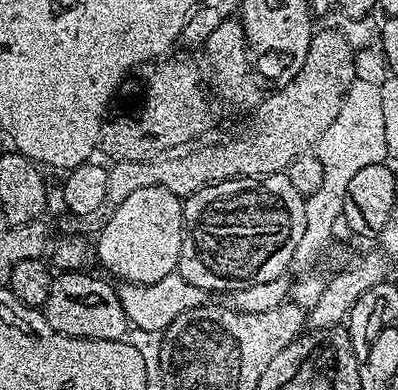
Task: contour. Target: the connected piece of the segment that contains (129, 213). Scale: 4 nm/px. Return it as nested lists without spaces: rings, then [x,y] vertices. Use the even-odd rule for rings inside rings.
[[[165,186],[141,188],[123,200],[104,226],[100,239],[94,242],[94,254],[109,270],[109,275],[117,274],[120,280],[137,284],[147,284],[162,280],[177,269],[180,262],[180,249],[186,242],[182,198],[168,191]]]

